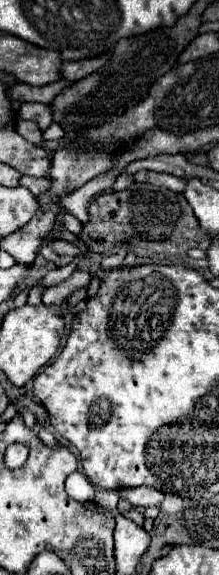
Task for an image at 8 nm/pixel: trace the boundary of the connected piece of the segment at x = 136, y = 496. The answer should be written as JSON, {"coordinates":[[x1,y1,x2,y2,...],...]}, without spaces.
{"coordinates":[[137,486,137,488,123,488,121,498,127,498,135,508,149,508,159,506,163,500,163,492,149,488,149,486]]}

